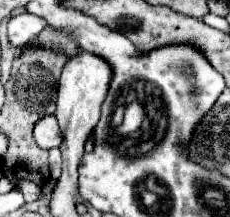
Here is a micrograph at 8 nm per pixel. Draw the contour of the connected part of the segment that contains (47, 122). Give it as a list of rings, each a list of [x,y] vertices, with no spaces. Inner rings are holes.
[[[44,116],[42,120],[38,120],[38,124],[34,126],[34,140],[40,148],[58,148],[62,142],[62,134],[58,128],[58,120],[54,116]]]

